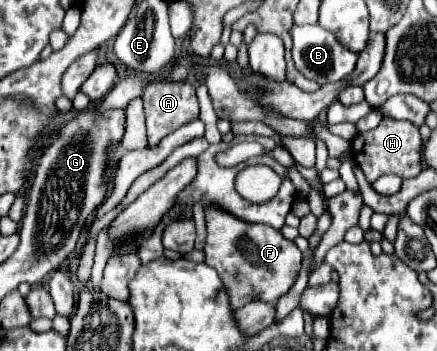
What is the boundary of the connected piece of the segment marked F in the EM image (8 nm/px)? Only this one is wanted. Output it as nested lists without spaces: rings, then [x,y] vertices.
[[[208,205],[206,233],[208,235],[204,247],[204,255],[206,255],[204,263],[218,271],[218,277],[222,279],[226,293],[230,295],[232,309],[238,309],[248,301],[276,303],[294,285],[300,273],[302,255],[298,253],[294,241],[288,241],[280,231],[268,225],[246,223],[230,215],[222,207]]]

